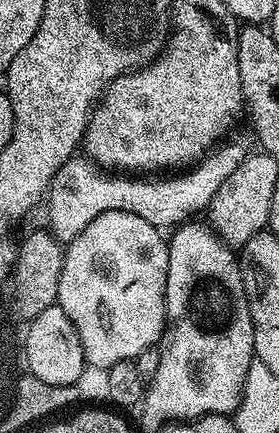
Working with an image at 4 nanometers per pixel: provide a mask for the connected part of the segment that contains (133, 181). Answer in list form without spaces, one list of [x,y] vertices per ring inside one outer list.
[[[225,142],[215,145],[189,168],[165,176],[131,176],[126,172],[111,172],[86,156],[69,158],[50,181],[50,233],[59,242],[68,244],[80,236],[96,216],[104,216],[104,212],[132,212],[140,216],[140,220],[148,220],[148,224],[159,228],[181,226],[191,216],[197,215],[194,214],[197,210],[205,211],[209,207],[212,196],[220,192],[220,184],[224,184],[224,180],[228,180],[228,176],[232,176],[245,160],[247,147],[238,142]]]

